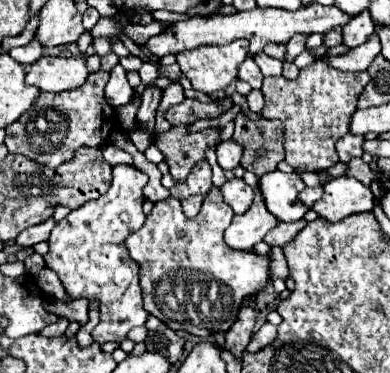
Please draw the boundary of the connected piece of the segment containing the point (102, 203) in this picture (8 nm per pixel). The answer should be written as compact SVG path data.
M114 166L114 178L112 178L112 186L110 190L100 196L98 200L90 200L84 206L72 210L64 220L60 220L50 234L50 252L44 256L46 266L52 268L58 278L62 280L62 286L66 288L66 292L72 298L98 298L100 300L100 324L94 328L92 338L98 344L106 344L106 342L120 342L126 338L126 334L136 328L142 326L148 318L148 312L142 308L142 292L138 286L138 264L130 258L128 248L126 248L126 236L130 236L132 232L136 232L138 228L142 228L146 216L142 212L142 204L144 204L144 194L142 188L146 186L148 176L140 170L136 170L134 166Z

